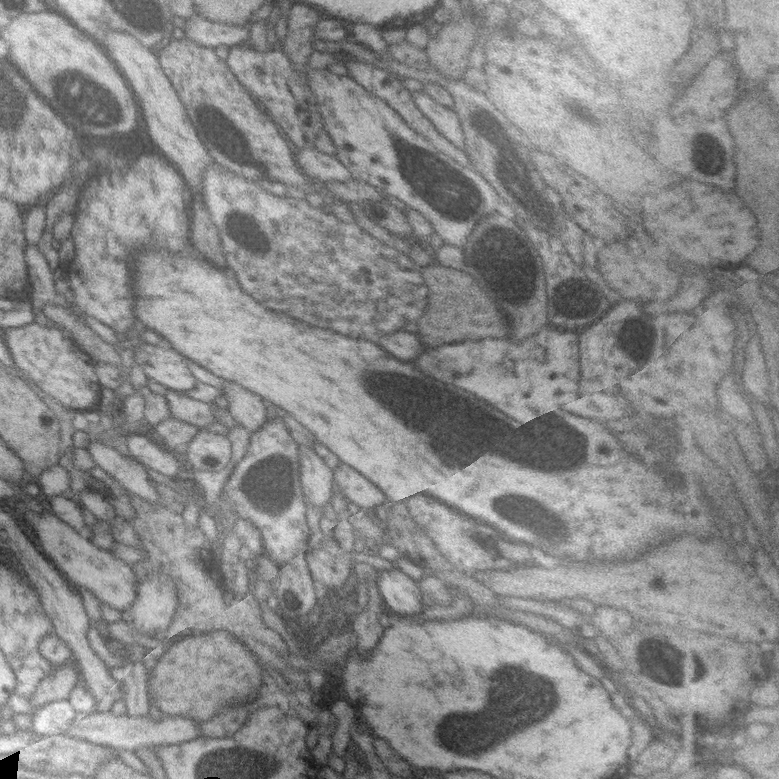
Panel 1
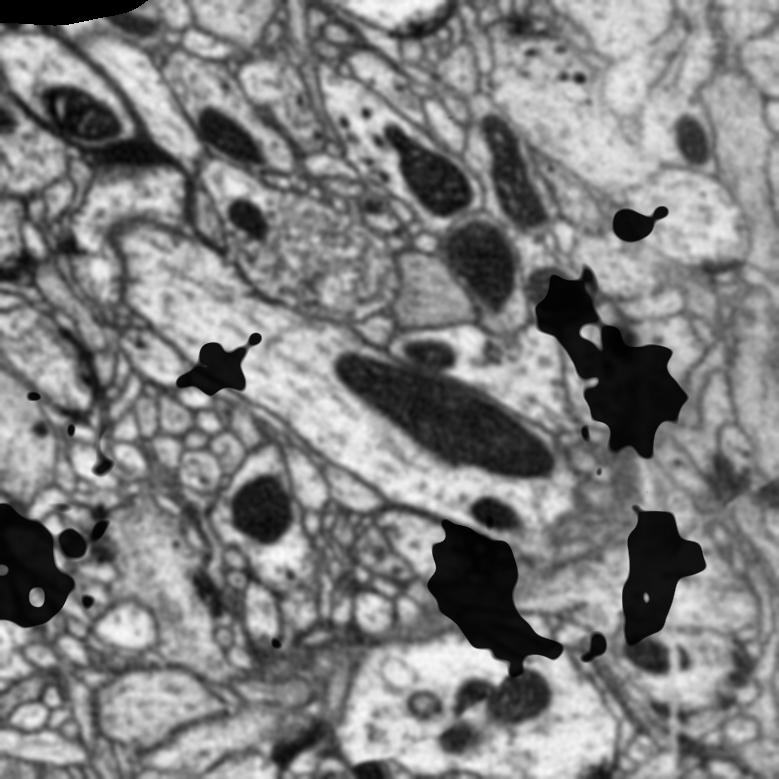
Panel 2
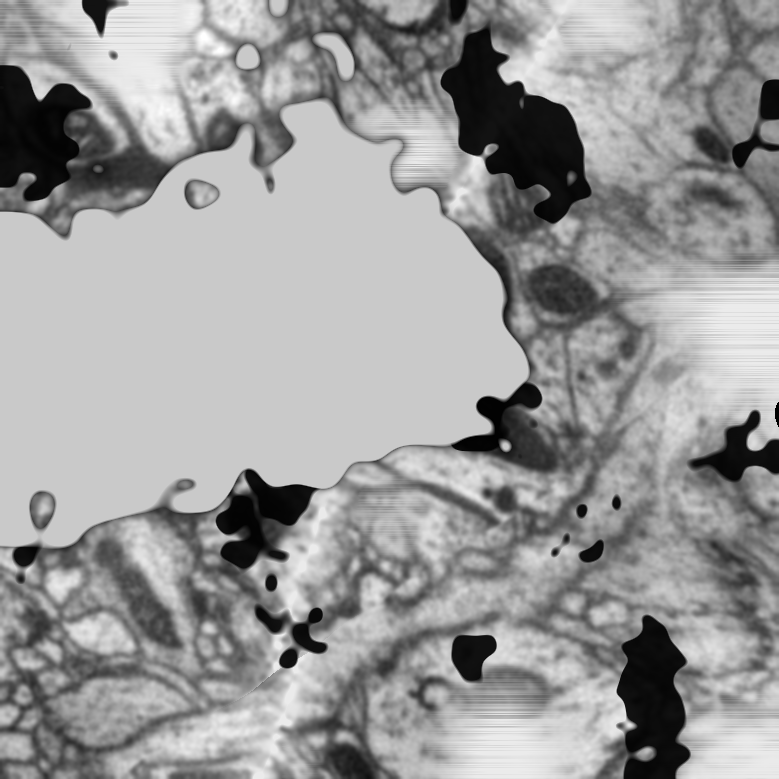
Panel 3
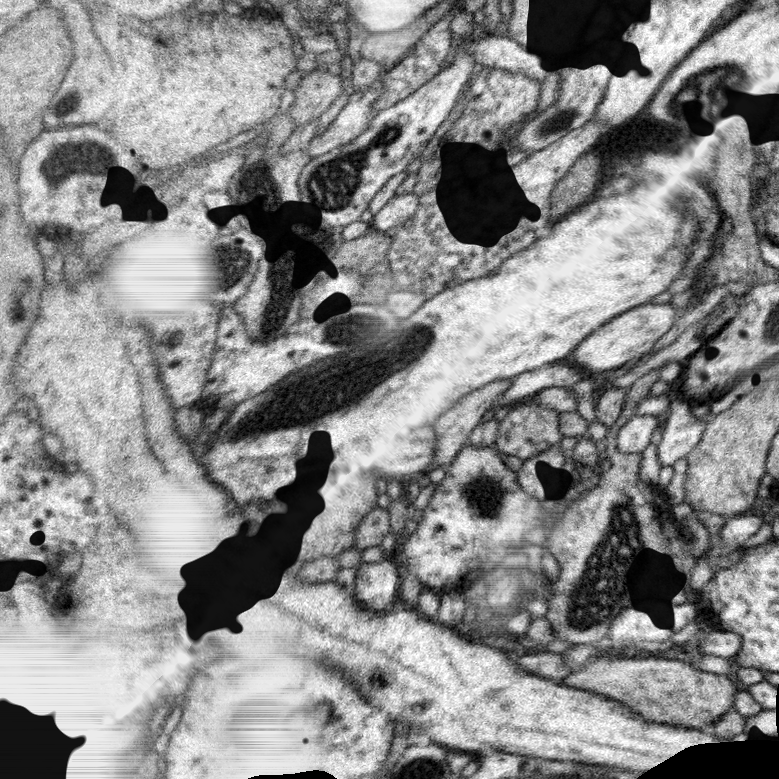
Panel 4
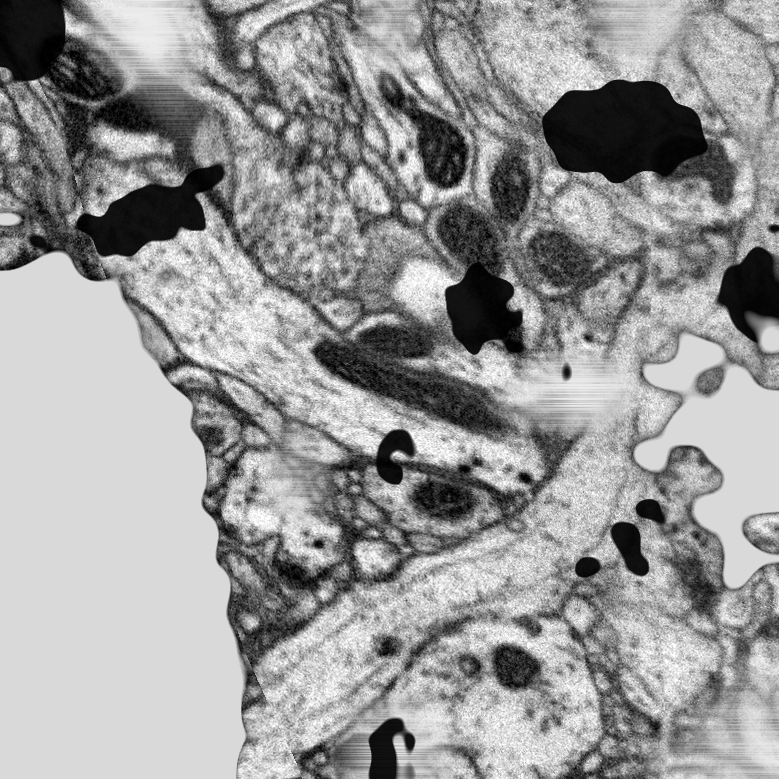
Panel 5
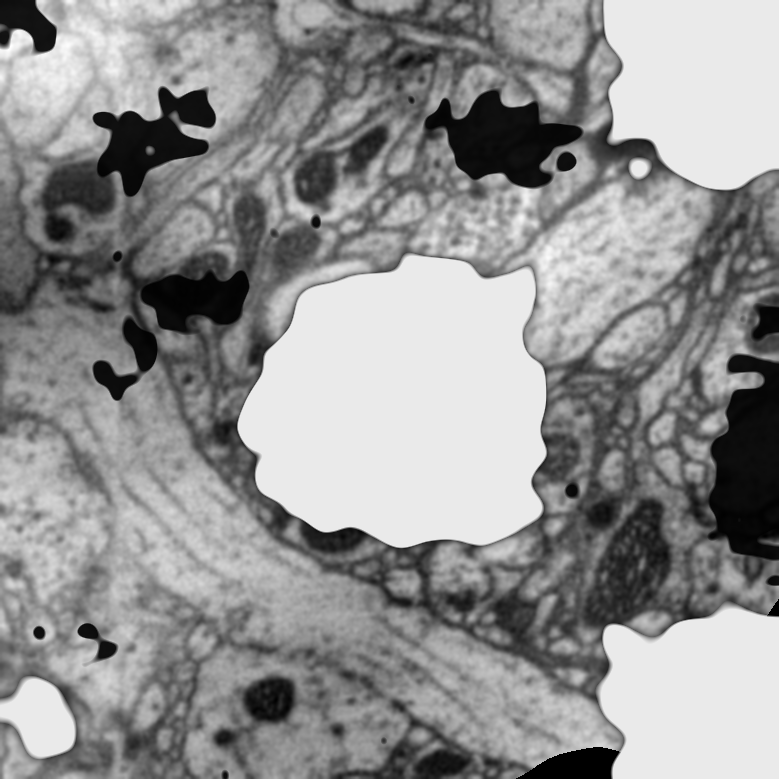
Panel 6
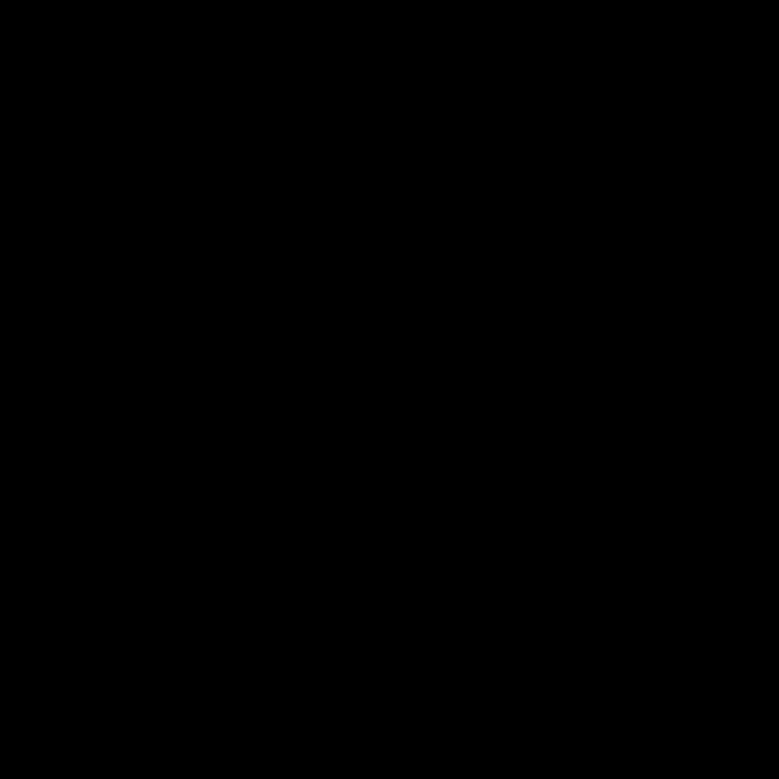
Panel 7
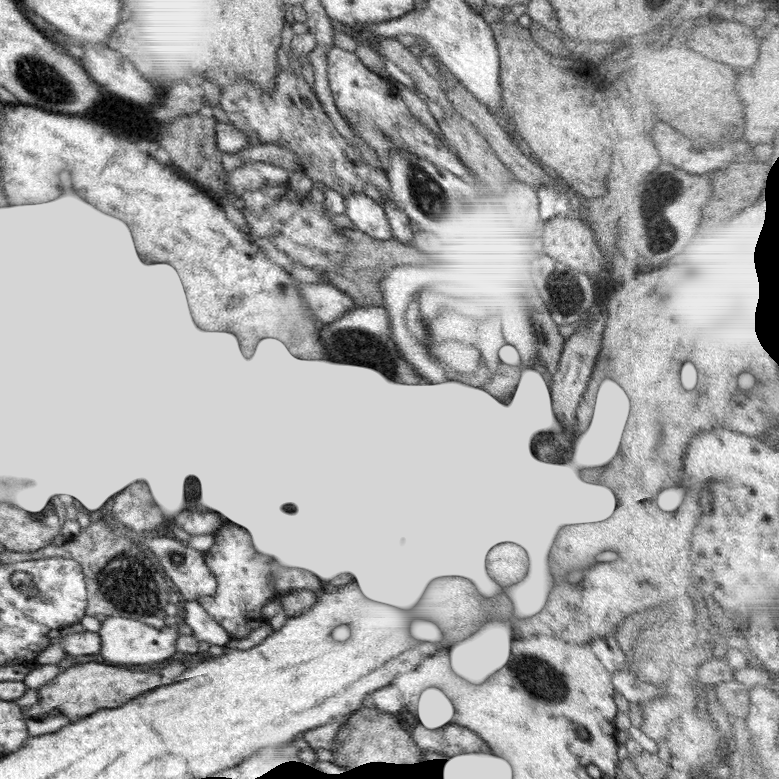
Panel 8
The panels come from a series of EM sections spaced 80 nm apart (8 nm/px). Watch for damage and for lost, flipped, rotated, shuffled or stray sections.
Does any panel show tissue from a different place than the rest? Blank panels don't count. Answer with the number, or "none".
none

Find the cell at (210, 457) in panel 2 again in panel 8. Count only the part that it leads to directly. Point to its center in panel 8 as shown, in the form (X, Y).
(197, 524)

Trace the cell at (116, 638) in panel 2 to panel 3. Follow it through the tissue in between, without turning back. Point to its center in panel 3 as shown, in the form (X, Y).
(100, 632)

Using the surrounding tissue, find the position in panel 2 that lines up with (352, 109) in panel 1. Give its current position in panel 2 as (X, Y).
(365, 113)

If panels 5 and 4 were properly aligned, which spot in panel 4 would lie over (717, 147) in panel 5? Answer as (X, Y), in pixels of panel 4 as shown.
(53, 143)

